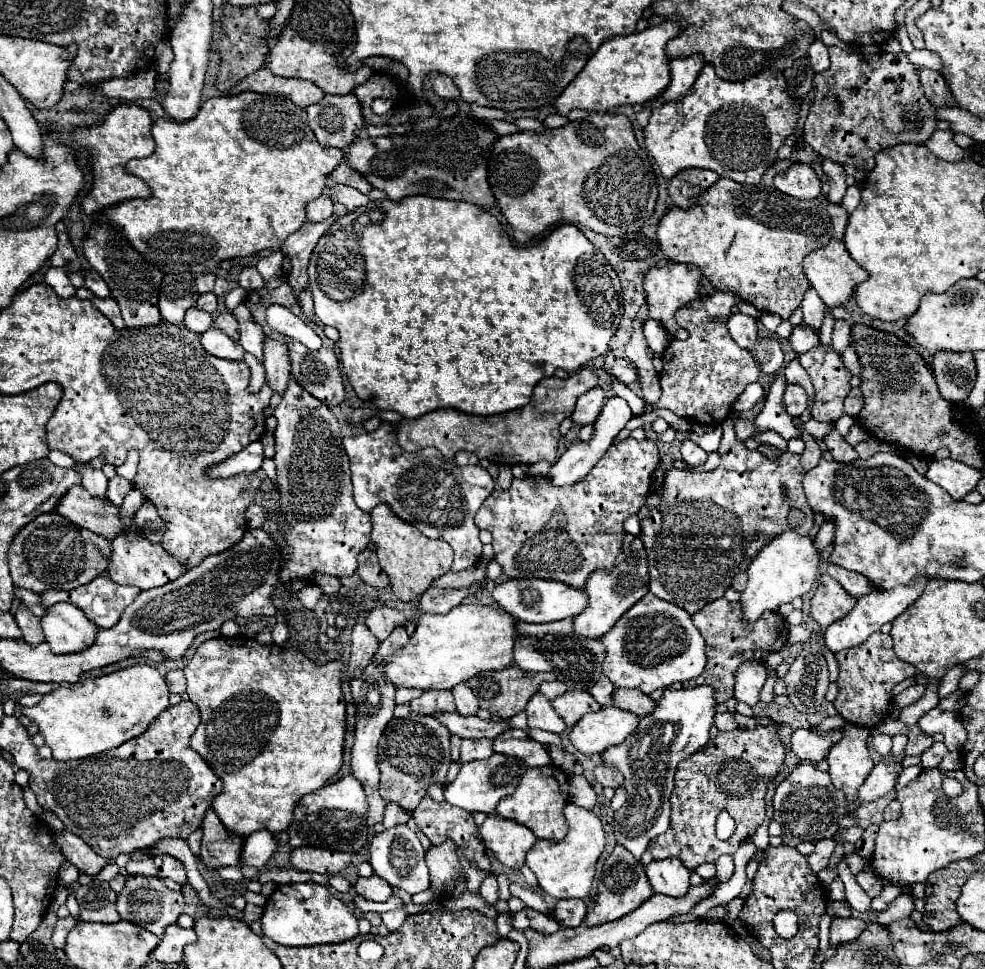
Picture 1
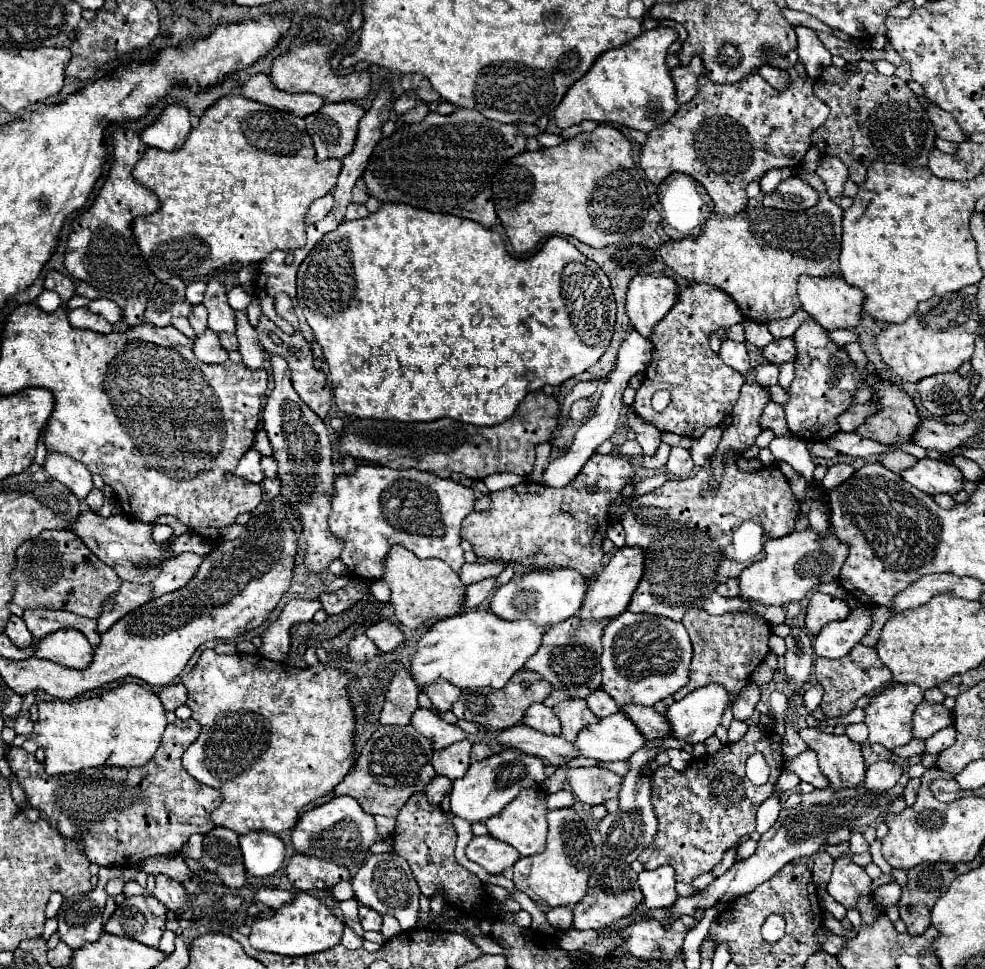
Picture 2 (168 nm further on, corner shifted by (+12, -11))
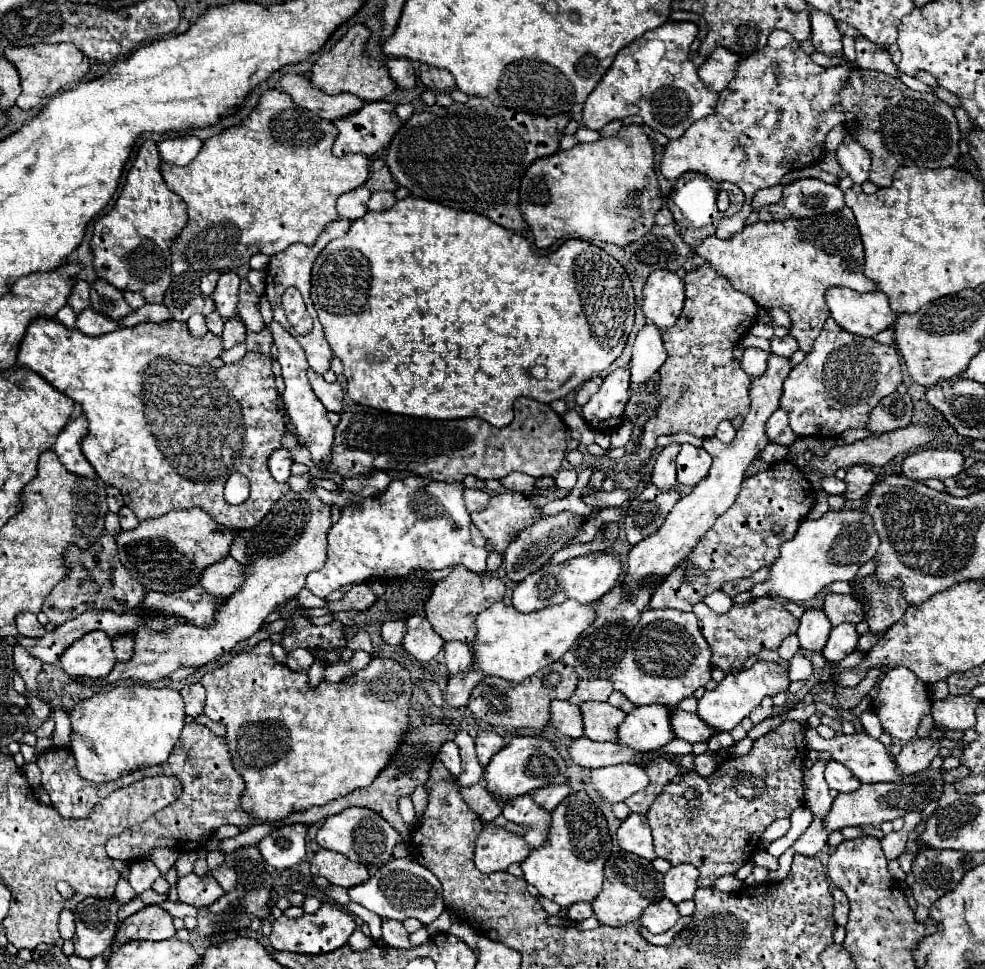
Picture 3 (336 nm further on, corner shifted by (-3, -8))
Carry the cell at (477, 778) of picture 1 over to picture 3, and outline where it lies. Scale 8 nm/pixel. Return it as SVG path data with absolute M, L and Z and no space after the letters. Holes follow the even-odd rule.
M517 736L509 742L509 746L503 746L485 766L483 770L483 780L485 780L485 790L497 800L497 802L507 802L511 798L523 796L531 790L549 786L549 784L563 784L565 778L565 760L559 756L559 752L539 736Z

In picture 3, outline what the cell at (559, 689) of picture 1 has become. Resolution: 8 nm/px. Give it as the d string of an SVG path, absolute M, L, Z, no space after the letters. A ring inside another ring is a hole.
M581 680L577 684L577 690L575 694L569 698L571 704L581 704L581 702L587 702L587 700L601 700L605 702L609 698L609 694L613 692L613 686L609 680Z

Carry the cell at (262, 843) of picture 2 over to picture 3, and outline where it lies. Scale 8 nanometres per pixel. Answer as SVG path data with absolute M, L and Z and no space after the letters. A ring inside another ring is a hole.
M287 824L275 828L271 834L261 838L257 844L263 860L277 868L287 870L297 866L305 856L305 836L307 824Z

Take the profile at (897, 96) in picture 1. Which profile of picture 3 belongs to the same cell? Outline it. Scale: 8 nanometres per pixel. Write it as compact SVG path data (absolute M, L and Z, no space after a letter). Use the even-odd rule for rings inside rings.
M853 68L839 96L845 112L843 126L871 154L869 180L879 188L891 186L893 172L899 166L945 168L955 166L961 156L953 108L931 92L915 92L897 76L879 70Z

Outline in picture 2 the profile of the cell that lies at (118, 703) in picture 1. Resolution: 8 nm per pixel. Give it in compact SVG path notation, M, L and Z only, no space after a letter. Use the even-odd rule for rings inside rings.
M124 683L92 699L82 701L42 701L38 705L40 719L34 723L30 735L22 741L34 739L46 751L46 773L64 775L78 773L88 767L140 767L146 765L160 747L166 729L166 711L156 693L136 685Z

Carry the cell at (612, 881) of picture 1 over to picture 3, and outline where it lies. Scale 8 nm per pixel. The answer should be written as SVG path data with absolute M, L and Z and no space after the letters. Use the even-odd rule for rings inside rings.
M615 852L605 862L605 882L599 896L593 900L593 912L599 924L623 926L631 920L639 920L649 904L663 900L663 874L653 868L645 858L627 852Z

